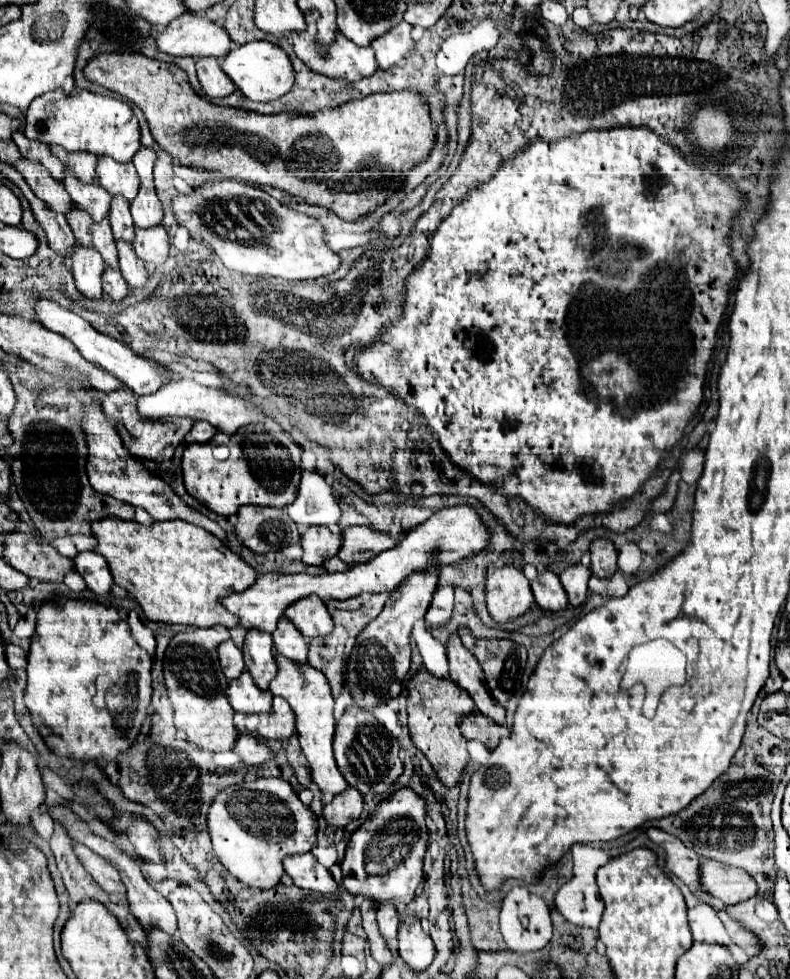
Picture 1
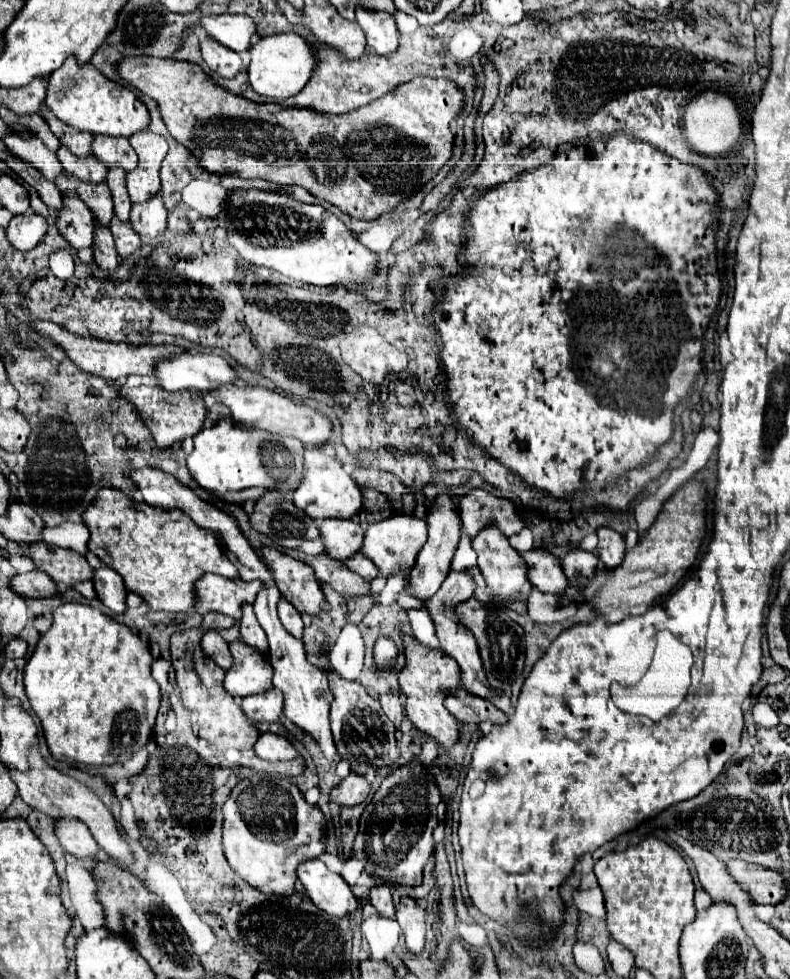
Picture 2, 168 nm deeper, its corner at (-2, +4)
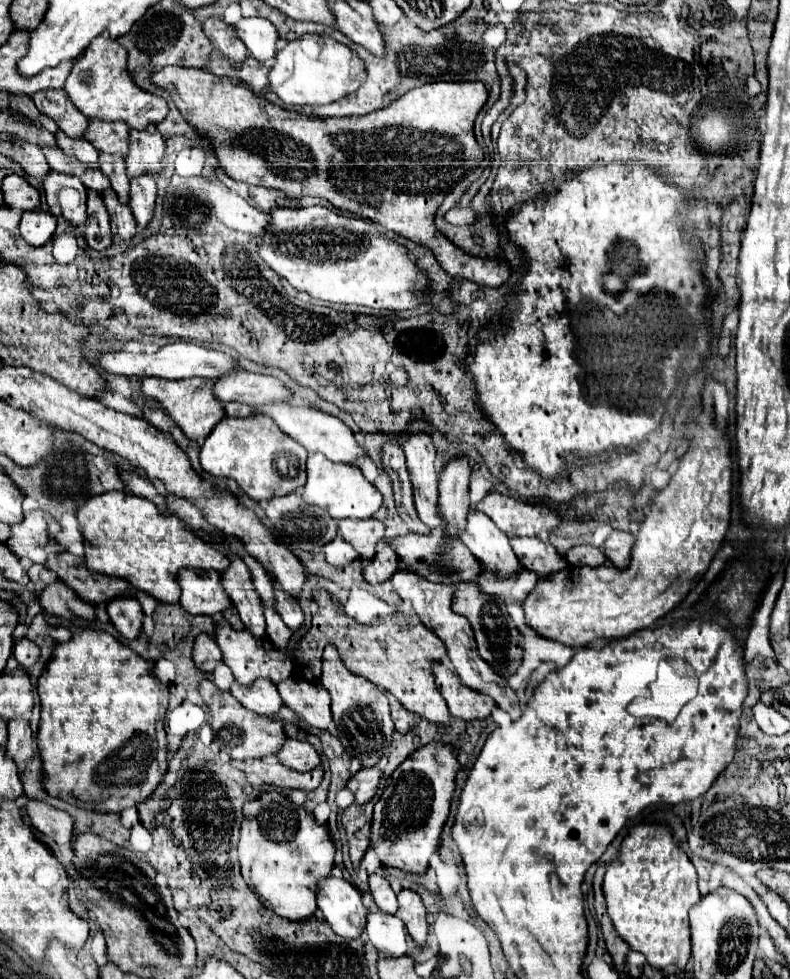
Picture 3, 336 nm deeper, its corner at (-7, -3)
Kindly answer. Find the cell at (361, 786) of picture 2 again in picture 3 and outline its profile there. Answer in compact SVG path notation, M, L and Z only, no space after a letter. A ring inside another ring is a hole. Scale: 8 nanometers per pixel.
M370 766L370 768L362 768L352 780L348 780L348 788L352 790L356 804L366 804L376 796L376 790L380 786L380 768L378 766Z

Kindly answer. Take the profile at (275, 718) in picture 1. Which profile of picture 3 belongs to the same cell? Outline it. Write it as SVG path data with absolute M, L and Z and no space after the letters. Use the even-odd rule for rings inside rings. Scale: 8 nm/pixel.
M236 680L230 684L230 692L234 694L234 698L238 698L238 702L256 712L256 714L264 714L264 716L276 716L276 712L282 706L282 698L278 694L278 688L272 680L254 680L254 684L250 686L242 686Z

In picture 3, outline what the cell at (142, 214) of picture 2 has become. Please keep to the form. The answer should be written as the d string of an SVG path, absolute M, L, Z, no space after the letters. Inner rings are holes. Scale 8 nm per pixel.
M140 174L130 180L130 208L138 226L146 226L154 214L156 180L152 174Z

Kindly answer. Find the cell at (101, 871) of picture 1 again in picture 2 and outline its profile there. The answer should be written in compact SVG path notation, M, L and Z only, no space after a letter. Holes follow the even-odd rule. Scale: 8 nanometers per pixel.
M57 821L55 827L55 835L71 855L79 859L97 859L99 845L81 821Z

